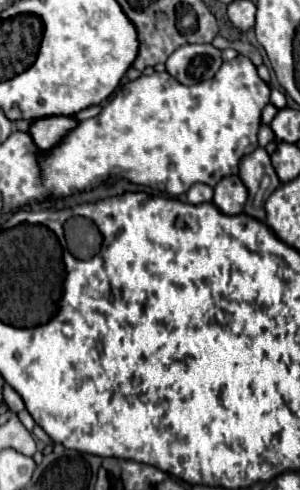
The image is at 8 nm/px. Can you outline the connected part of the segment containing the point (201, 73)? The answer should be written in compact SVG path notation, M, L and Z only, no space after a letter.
M192 43L178 47L166 61L166 71L184 85L208 81L222 67L222 51L212 43Z

